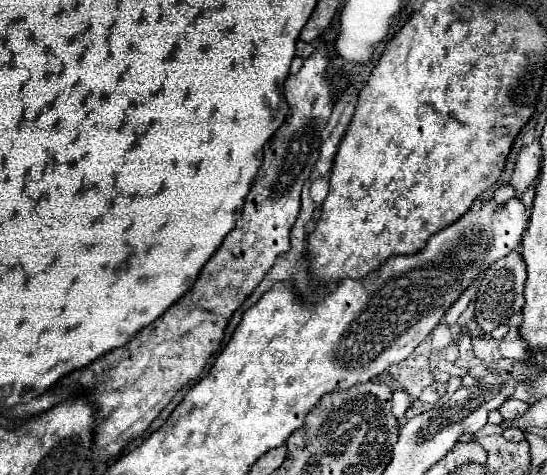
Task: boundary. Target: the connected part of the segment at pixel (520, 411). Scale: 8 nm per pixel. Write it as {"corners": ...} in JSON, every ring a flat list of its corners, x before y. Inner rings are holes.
{"corners":[[506,399,504,405,500,407,500,413,504,419,516,419,520,415,524,415,528,409,528,405,524,401,518,401,518,399]]}

